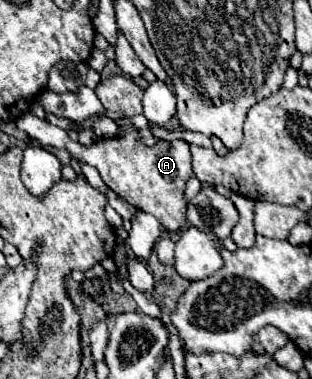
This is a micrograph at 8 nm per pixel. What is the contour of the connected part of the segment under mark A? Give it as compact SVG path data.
M26 112L16 120L16 126L36 138L42 146L54 146L54 148L64 148L72 154L74 160L86 162L94 166L102 180L120 196L124 196L132 206L138 210L156 216L156 220L164 226L164 230L176 234L184 228L186 224L186 202L184 202L184 188L186 182L194 176L192 172L192 156L188 152L188 144L182 140L162 140L156 146L148 148L140 144L140 134L138 128L134 126L120 126L122 134L114 138L102 138L96 140L92 146L80 146L78 142L72 142L66 138L66 132L58 126L52 126L46 120L36 118L34 114Z

